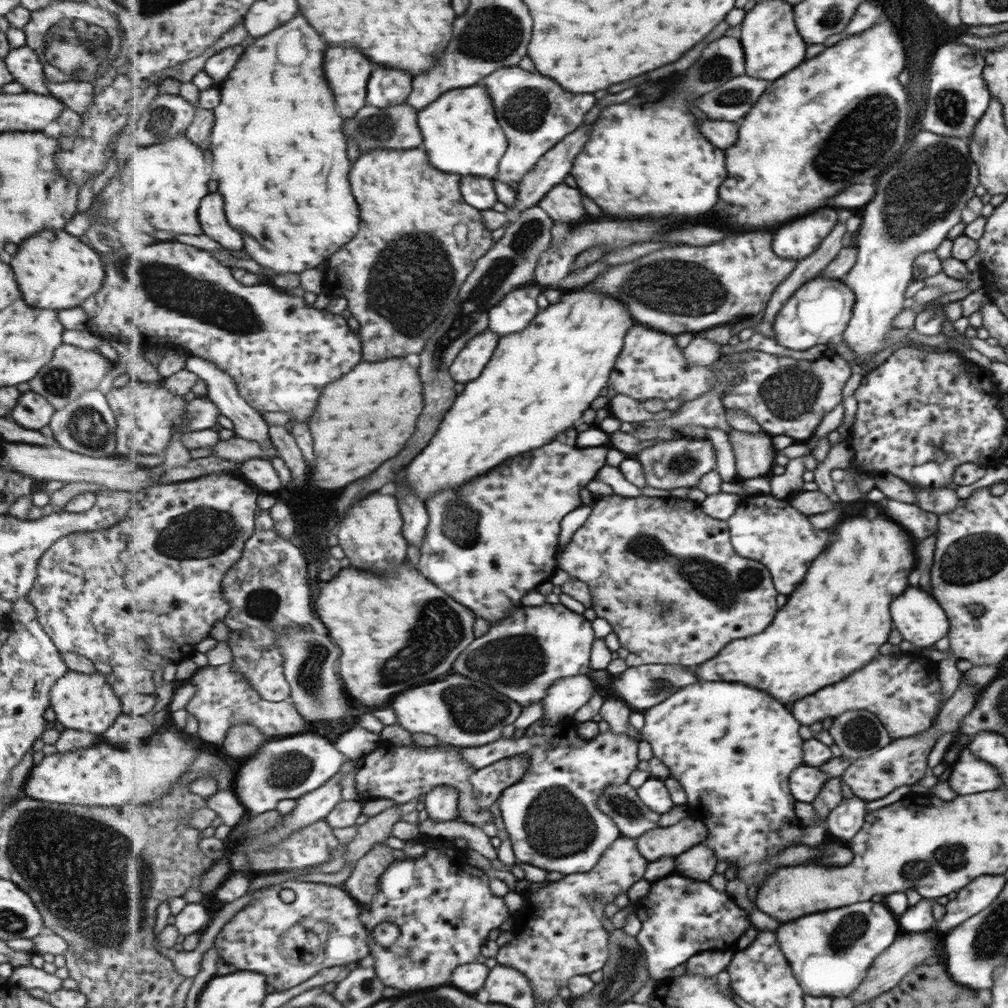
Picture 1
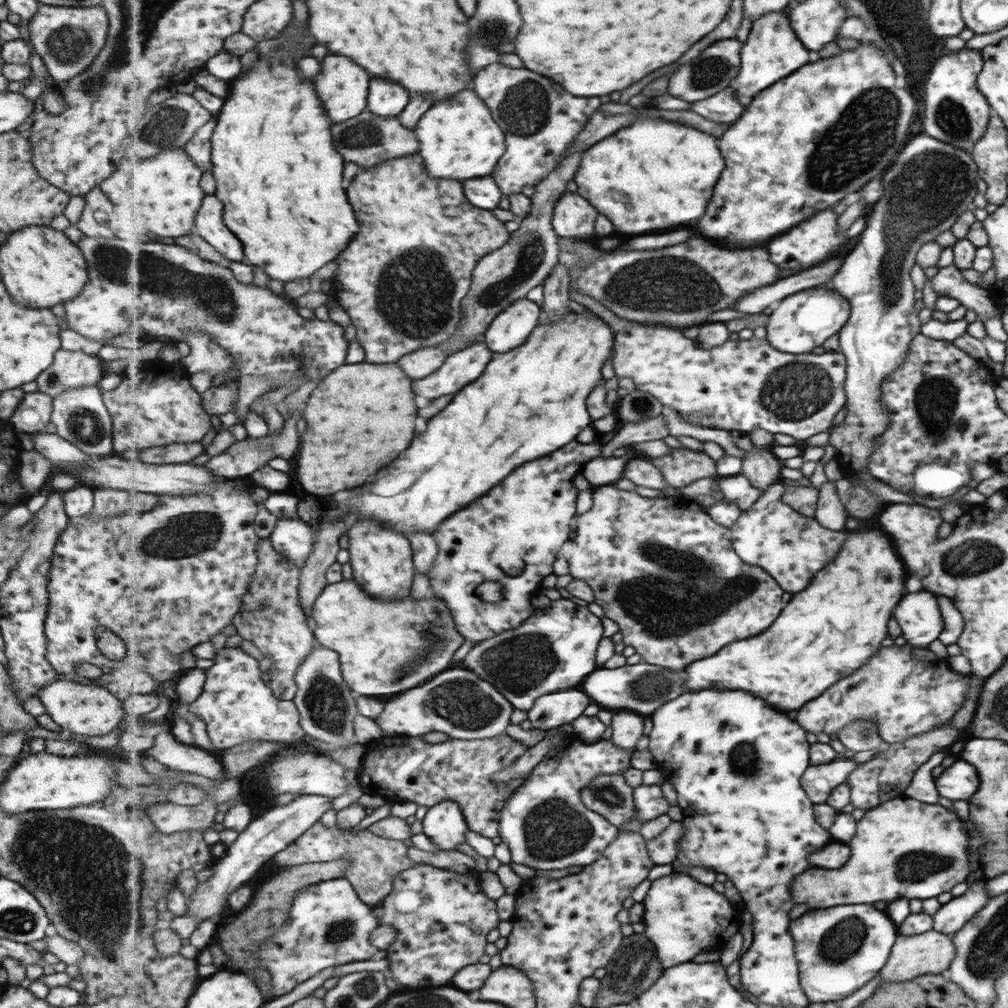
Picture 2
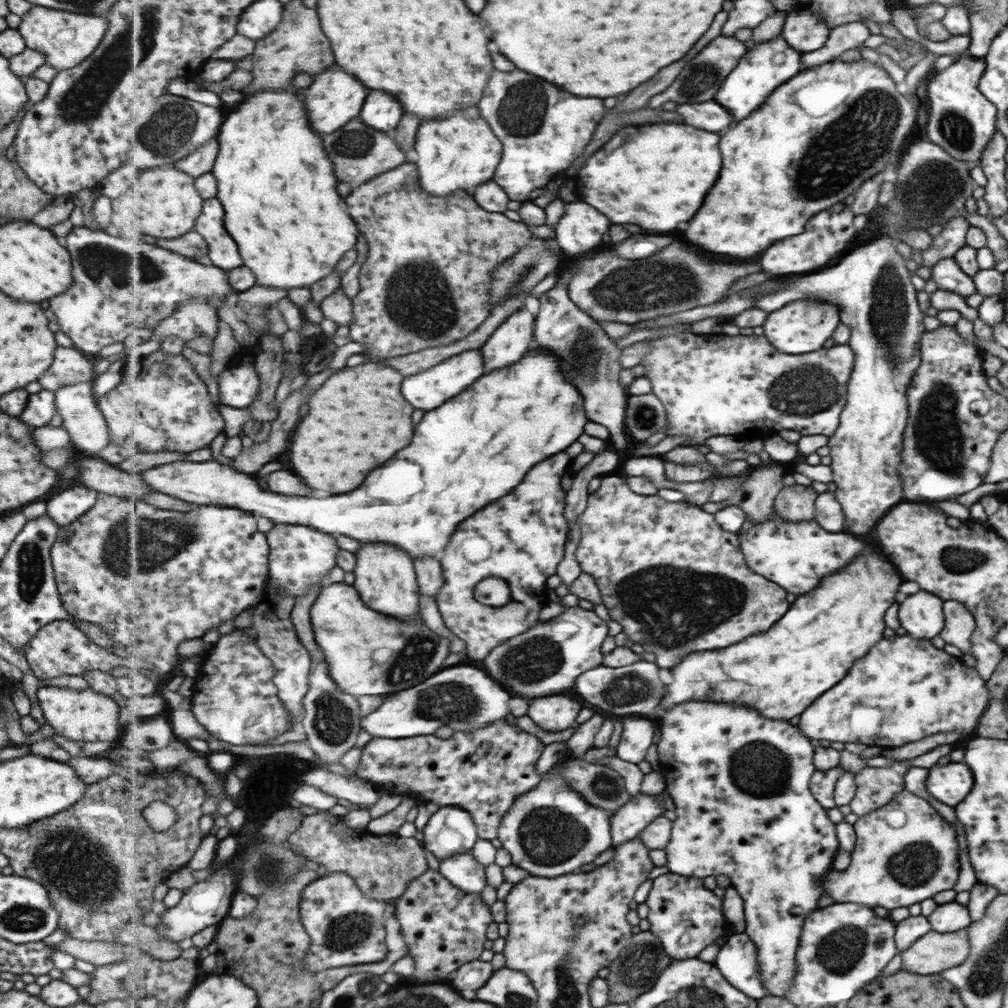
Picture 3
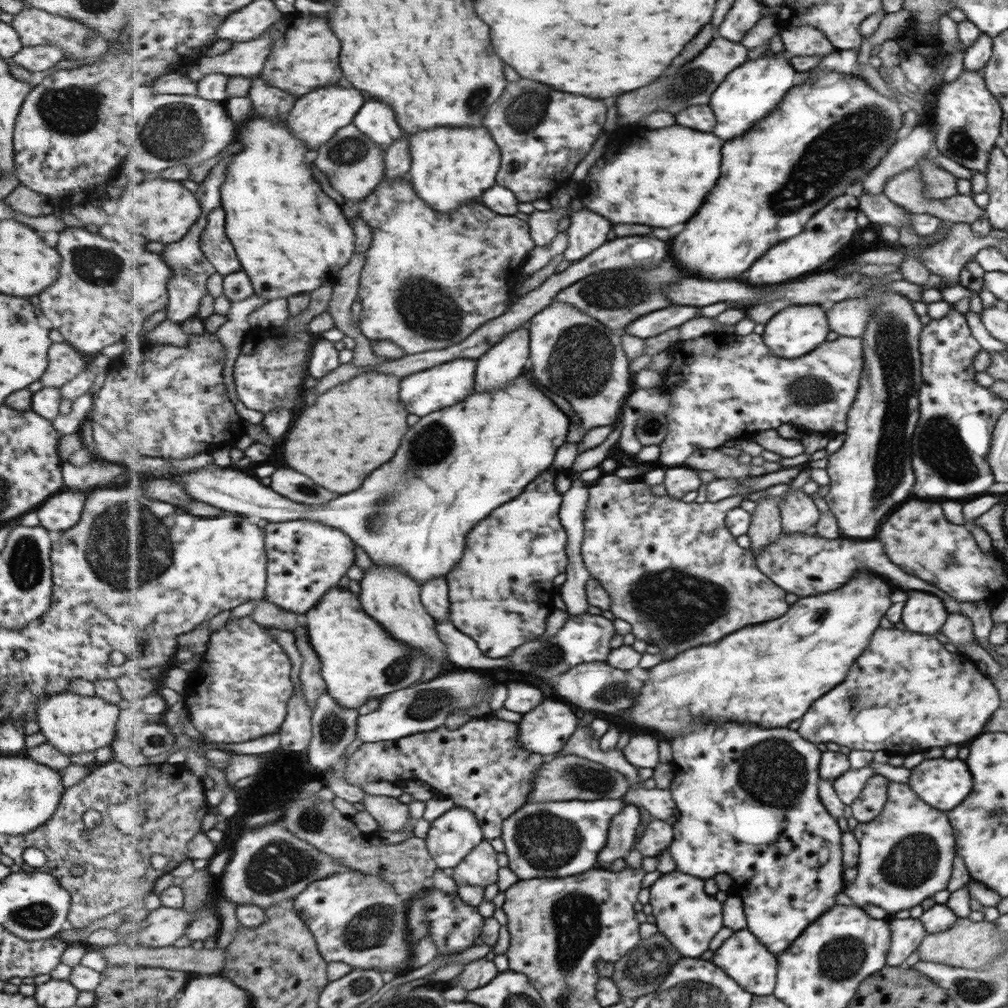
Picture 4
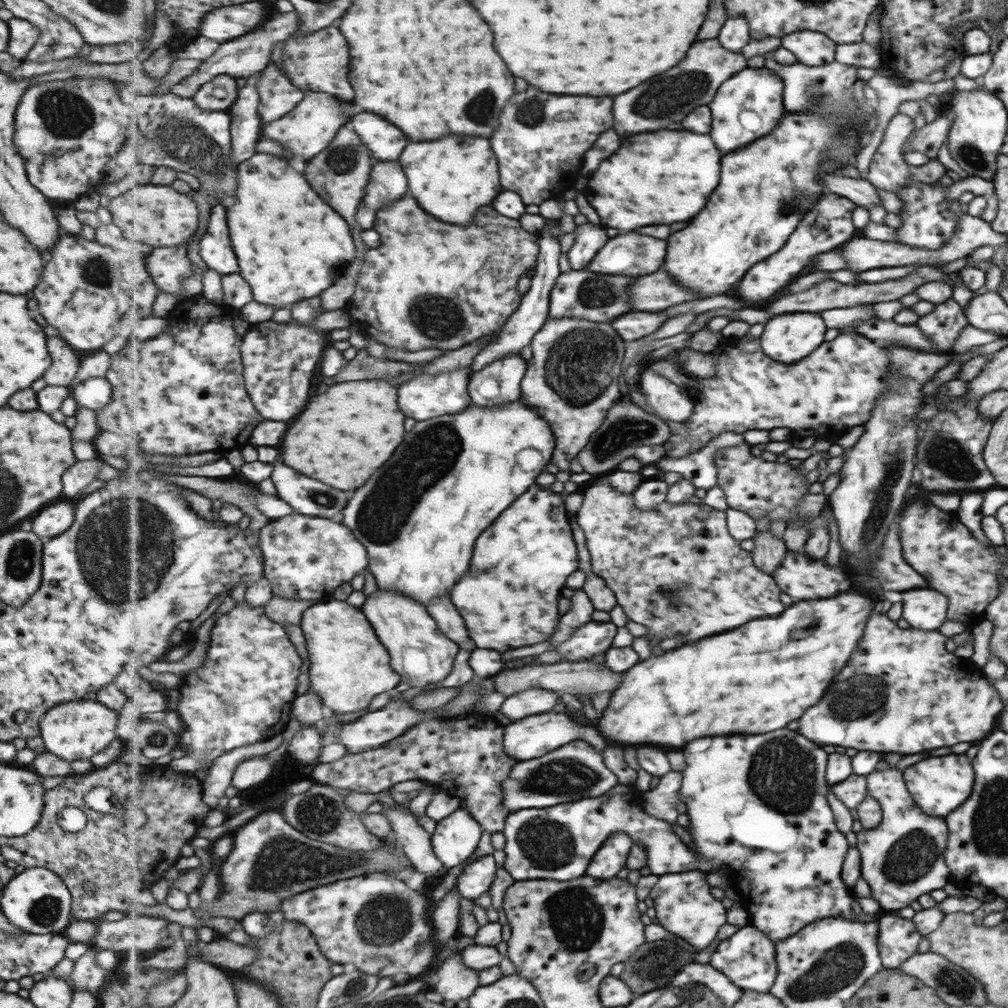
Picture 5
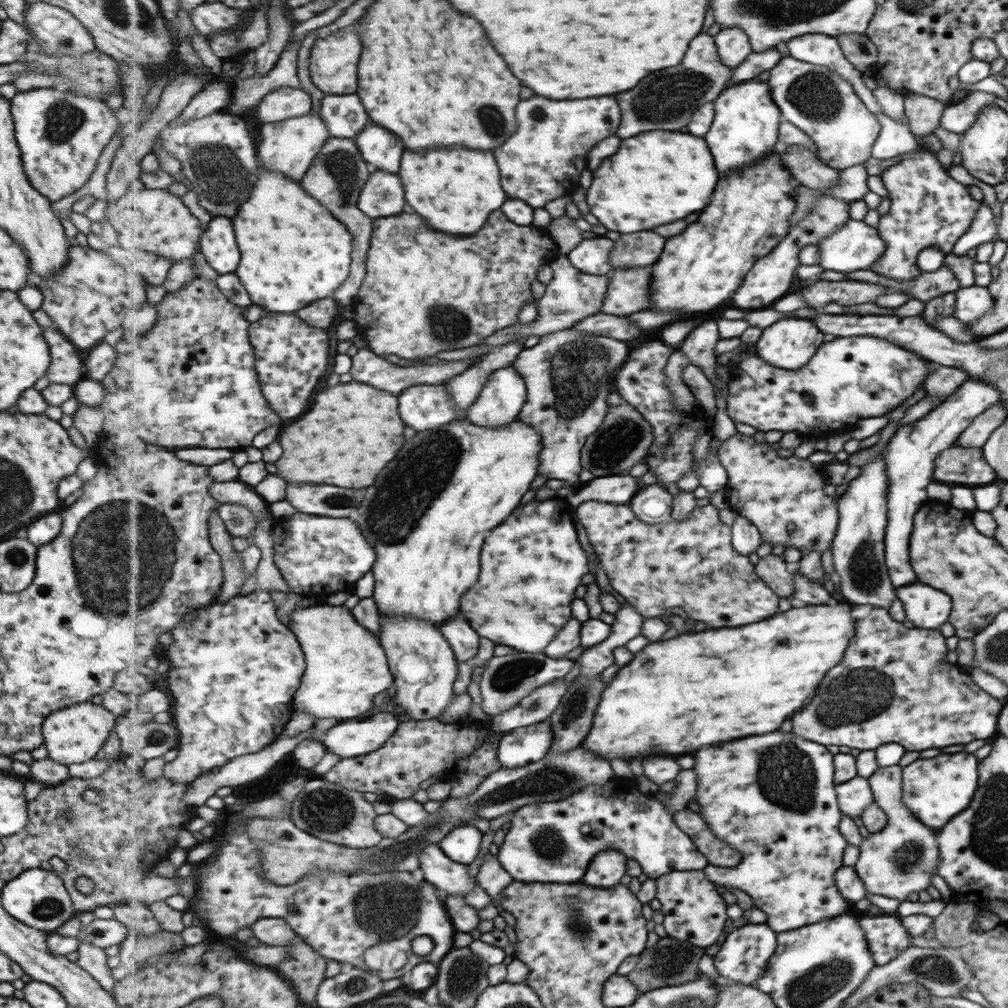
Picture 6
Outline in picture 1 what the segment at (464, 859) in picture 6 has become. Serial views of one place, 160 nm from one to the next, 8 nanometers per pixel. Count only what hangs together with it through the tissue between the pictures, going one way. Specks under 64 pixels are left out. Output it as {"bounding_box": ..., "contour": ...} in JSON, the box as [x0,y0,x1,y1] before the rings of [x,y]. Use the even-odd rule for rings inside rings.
{"bounding_box":[424,786,460,822],"contour":[[[454,786],[435,787],[426,794],[424,803],[429,817],[437,822],[455,821],[459,818],[460,792]]]}

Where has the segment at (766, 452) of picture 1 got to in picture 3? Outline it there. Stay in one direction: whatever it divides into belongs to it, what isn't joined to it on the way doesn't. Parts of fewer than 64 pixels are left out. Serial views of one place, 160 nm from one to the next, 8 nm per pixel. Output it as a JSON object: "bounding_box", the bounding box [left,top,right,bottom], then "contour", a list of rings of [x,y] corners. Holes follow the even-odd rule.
{"bounding_box":[741,463,785,524],"contour":[[[781,463],[767,464],[751,468],[751,476],[747,480],[747,498],[741,502],[741,508],[753,518],[755,524],[761,524],[776,512],[778,494],[784,489],[785,470]]]}

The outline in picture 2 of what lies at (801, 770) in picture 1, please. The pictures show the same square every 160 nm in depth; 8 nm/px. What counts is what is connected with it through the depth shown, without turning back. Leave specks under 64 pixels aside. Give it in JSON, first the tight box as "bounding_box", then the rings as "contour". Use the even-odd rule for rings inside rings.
{"bounding_box":[799,757,858,804],"contour":[[[838,757],[827,764],[809,765],[799,782],[813,804],[821,804],[834,786],[844,782],[847,775],[858,765],[852,759]]]}

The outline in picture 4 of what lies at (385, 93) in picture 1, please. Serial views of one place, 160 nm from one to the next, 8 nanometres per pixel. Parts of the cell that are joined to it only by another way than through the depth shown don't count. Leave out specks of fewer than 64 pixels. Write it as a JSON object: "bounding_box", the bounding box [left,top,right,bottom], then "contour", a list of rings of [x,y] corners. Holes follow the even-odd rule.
{"bounding_box":[354,100,405,148],"contour":[[[367,100],[356,114],[354,123],[363,134],[367,134],[381,148],[391,148],[397,140],[405,138],[400,124],[397,124],[393,108],[377,100]]]}

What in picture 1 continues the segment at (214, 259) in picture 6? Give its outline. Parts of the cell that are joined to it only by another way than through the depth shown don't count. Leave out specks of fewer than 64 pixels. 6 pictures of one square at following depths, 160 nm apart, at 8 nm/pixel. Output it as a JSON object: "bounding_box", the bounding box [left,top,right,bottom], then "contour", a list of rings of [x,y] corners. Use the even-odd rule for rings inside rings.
{"bounding_box":[201,192,243,250],"contour":[[[219,192],[209,194],[201,204],[201,224],[205,226],[205,235],[228,250],[241,250],[243,236],[237,232],[225,216],[225,200]]]}

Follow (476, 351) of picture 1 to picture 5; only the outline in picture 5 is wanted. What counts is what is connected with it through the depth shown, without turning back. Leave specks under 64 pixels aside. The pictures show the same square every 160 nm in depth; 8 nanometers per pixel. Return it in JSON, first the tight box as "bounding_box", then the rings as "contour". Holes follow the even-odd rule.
{"bounding_box":[399,365,472,420],"contour":[[[472,365],[441,373],[439,376],[417,375],[417,378],[408,380],[399,388],[401,390],[401,398],[399,398],[401,410],[405,410],[405,414],[415,420],[429,420],[435,416],[461,414],[472,404],[472,396],[469,392],[471,376]]]}

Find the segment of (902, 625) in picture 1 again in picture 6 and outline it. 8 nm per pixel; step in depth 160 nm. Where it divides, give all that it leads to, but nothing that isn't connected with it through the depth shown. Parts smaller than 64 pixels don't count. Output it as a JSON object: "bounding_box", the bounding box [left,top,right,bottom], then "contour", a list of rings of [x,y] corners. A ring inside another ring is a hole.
{"bounding_box":[897,584,949,628],"contour":[[[925,584],[901,586],[897,588],[897,600],[901,600],[905,619],[913,627],[939,628],[947,622],[949,596],[935,588],[929,588]]]}

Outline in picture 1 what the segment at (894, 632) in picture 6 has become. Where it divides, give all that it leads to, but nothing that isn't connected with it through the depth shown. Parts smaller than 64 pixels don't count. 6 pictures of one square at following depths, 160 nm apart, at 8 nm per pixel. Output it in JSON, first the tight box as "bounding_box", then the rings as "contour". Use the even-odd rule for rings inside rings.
{"bounding_box":[792,656,943,739],"contour":[[[889,656],[877,658],[877,662],[869,662],[865,670],[857,670],[857,674],[849,674],[849,678],[837,682],[835,686],[825,686],[817,694],[809,694],[809,698],[801,698],[792,702],[793,718],[801,725],[809,726],[824,718],[835,718],[848,710],[867,710],[872,712],[883,725],[890,738],[899,739],[916,736],[926,732],[931,726],[931,718],[943,704],[939,694],[937,670],[927,660],[897,656],[895,660]]]}

